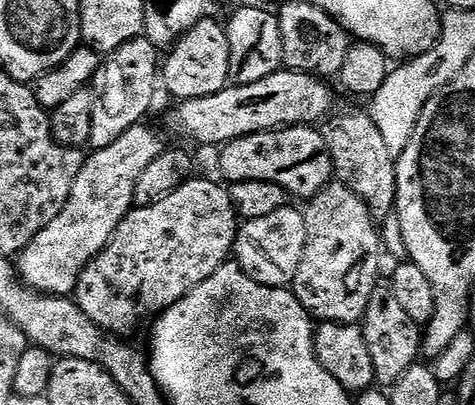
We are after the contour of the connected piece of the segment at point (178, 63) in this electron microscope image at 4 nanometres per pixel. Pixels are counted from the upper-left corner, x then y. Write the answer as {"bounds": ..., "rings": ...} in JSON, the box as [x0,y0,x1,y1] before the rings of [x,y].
{"bounds":[161,17,229,101],"rings":[[[204,17],[197,21],[195,25],[177,40],[174,47],[166,52],[161,63],[161,83],[167,86],[169,94],[175,101],[184,99],[196,99],[197,97],[209,97],[221,89],[229,86],[229,41],[227,40],[227,29],[222,22]]]}

